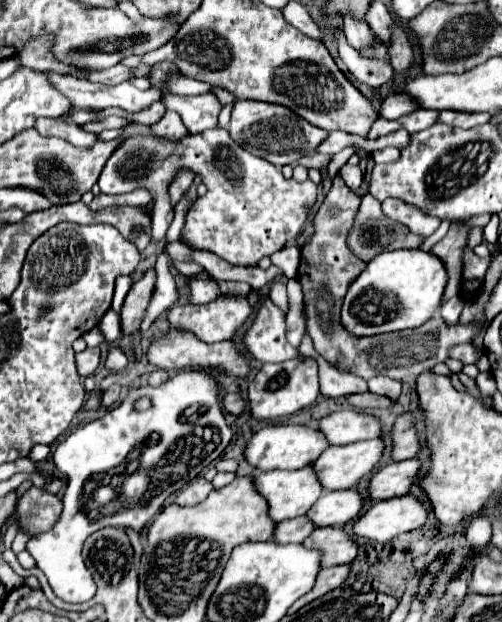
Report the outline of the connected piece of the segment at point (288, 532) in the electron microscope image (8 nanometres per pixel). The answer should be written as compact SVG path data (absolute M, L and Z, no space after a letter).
M307 516L291 518L285 522L279 522L273 532L273 540L281 544L301 544L311 532L315 530L313 522L309 522Z

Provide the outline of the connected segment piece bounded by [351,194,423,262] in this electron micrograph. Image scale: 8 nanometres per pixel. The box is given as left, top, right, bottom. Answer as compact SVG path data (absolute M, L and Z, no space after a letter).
M363 196L351 228L351 250L357 258L369 262L385 250L417 248L421 242L421 236L415 236L405 230L405 226L385 218L381 204L373 196Z

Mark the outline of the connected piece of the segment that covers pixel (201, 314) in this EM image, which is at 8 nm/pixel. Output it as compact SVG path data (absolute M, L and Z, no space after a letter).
M221 296L201 306L175 306L169 310L167 320L169 326L189 330L203 342L223 342L241 330L251 312L253 308L245 298Z

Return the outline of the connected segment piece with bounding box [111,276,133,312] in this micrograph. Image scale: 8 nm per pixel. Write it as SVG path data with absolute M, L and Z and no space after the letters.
M119 276L119 278L117 278L117 284L115 284L115 296L113 296L113 306L111 306L115 312L121 310L121 302L125 300L125 296L127 296L131 284L133 284L131 276Z

